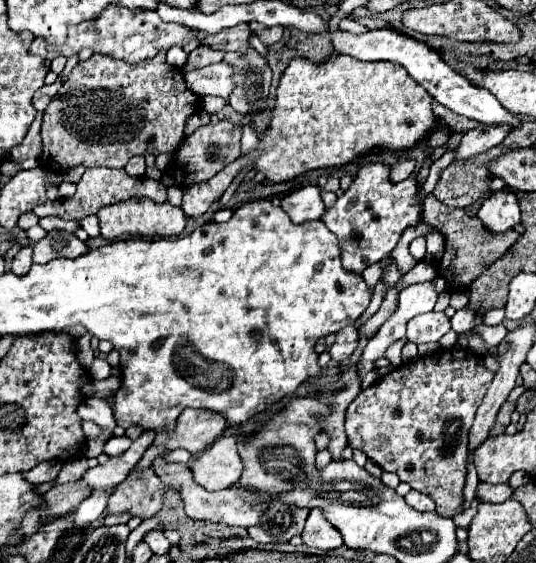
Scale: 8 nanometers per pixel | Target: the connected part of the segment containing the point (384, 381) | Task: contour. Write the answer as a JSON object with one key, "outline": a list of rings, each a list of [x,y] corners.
{"outline":[[[457,345],[451,349],[439,349],[433,355],[411,363],[403,363],[385,377],[377,379],[369,389],[361,391],[347,407],[345,431],[349,445],[361,449],[381,469],[395,473],[413,489],[429,495],[437,503],[437,513],[441,517],[455,517],[463,511],[463,487],[467,475],[465,465],[469,451],[467,435],[491,379],[493,373],[483,365],[483,357]]]}

